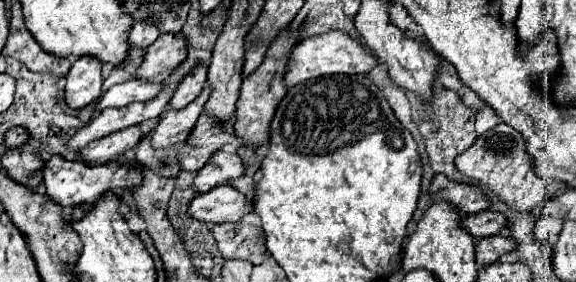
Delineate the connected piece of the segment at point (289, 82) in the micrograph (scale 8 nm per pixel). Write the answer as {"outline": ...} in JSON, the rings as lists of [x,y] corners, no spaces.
{"outline":[[[330,31],[324,35],[300,39],[294,45],[294,49],[290,53],[290,61],[286,63],[284,83],[286,83],[286,87],[294,87],[300,81],[320,77],[320,75],[364,73],[364,71],[370,71],[374,65],[376,65],[376,57],[370,51],[366,51],[358,41],[354,41],[350,35],[346,35],[342,31]]]}

